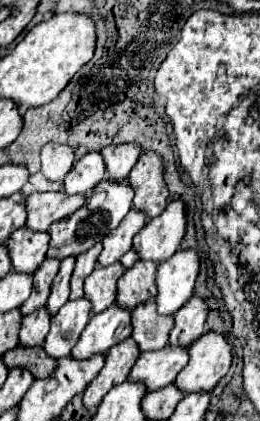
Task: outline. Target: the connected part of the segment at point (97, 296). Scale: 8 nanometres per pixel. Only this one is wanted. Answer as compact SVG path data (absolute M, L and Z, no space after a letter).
M115 262L111 266L97 266L95 272L91 272L85 280L85 296L91 300L95 314L115 302L117 280L119 276L123 276L123 272L125 268L121 266L121 262Z

